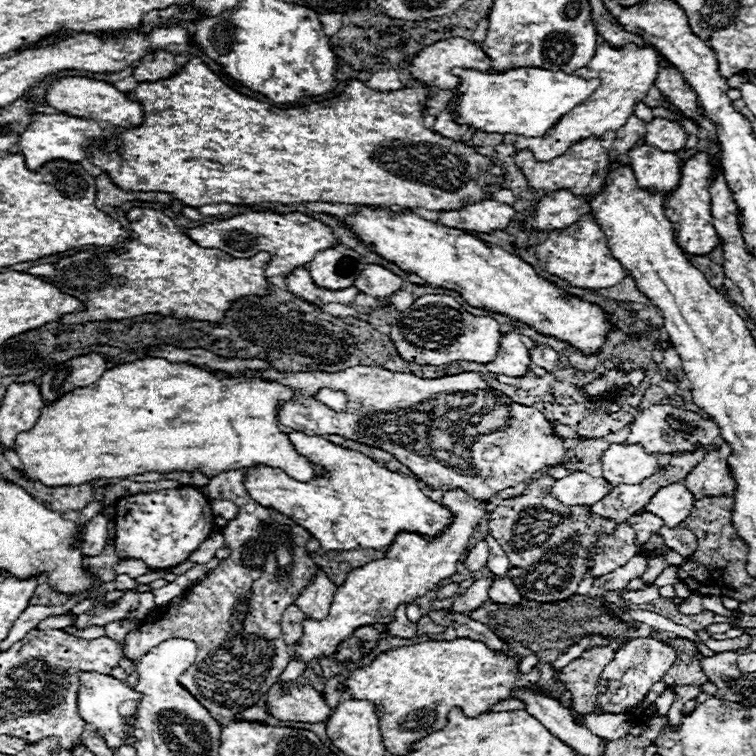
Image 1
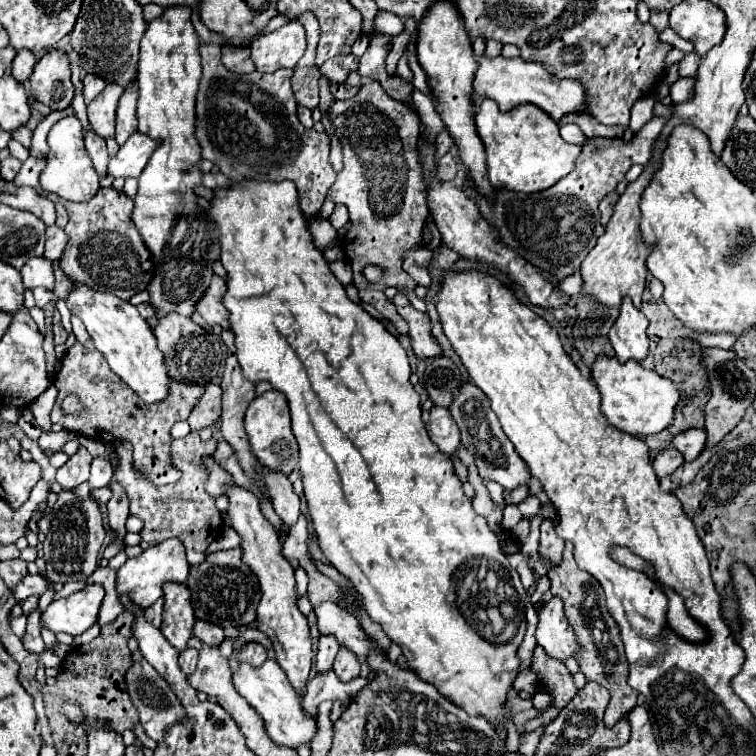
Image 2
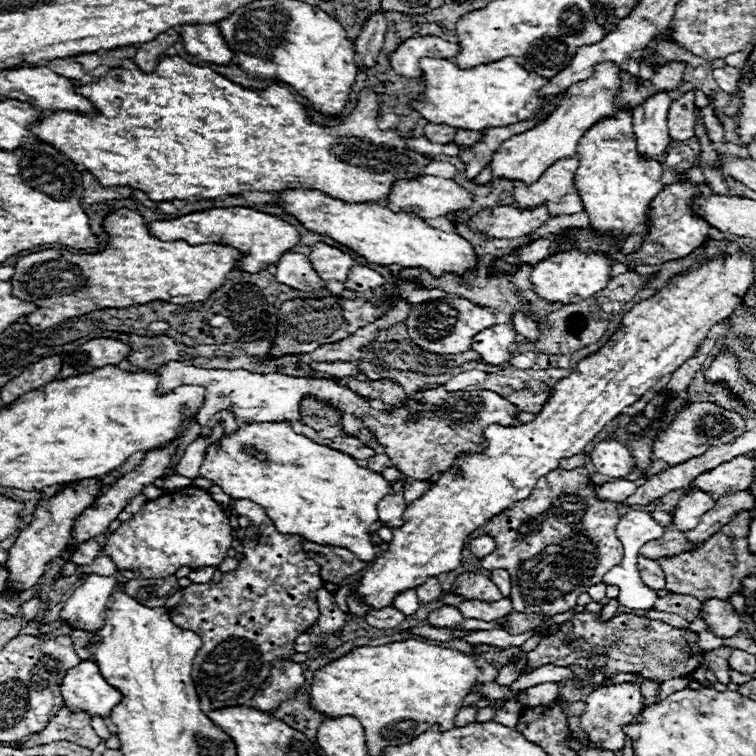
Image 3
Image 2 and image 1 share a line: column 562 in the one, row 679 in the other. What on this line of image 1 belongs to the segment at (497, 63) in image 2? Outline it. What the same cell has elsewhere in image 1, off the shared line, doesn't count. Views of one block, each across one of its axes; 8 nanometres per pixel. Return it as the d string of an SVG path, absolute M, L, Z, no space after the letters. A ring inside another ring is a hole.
M80 674L80 690L78 690L78 714L84 722L92 724L100 736L106 740L106 746L116 752L122 744L124 738L132 736L134 730L134 720L126 720L122 718L122 714L118 712L118 706L126 700L134 700L140 702L142 694L138 694L136 690L128 688L124 682L108 676L108 674Z

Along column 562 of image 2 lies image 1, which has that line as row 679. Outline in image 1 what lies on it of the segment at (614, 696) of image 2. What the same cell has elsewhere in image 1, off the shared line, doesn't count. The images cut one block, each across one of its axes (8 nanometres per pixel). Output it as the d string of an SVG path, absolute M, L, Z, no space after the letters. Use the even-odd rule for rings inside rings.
M594 646L582 652L582 656L572 660L560 672L554 670L554 676L568 688L572 706L578 714L604 714L598 706L598 696L608 690L608 684L600 674L612 660L614 650L610 646Z

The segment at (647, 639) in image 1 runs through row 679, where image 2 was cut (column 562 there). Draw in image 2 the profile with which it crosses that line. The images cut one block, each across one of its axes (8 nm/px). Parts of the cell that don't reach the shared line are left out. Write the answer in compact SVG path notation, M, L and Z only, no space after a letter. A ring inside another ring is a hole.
M550 598L542 612L538 612L538 618L536 642L542 644L546 654L560 662L574 658L578 654L578 640L574 638L574 628L568 624L562 600Z

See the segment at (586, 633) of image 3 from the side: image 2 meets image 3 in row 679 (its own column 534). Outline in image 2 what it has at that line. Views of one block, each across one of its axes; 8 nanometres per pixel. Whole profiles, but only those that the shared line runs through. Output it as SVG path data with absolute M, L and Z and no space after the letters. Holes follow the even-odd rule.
M542 646L534 648L534 656L532 656L530 668L536 672L538 684L552 696L552 704L548 708L544 708L536 718L526 722L526 726L524 726L526 732L532 732L538 726L544 726L550 720L554 720L558 710L562 710L576 696L576 692L578 692L574 682L572 682L572 674L564 666L564 662L552 660L542 650Z

